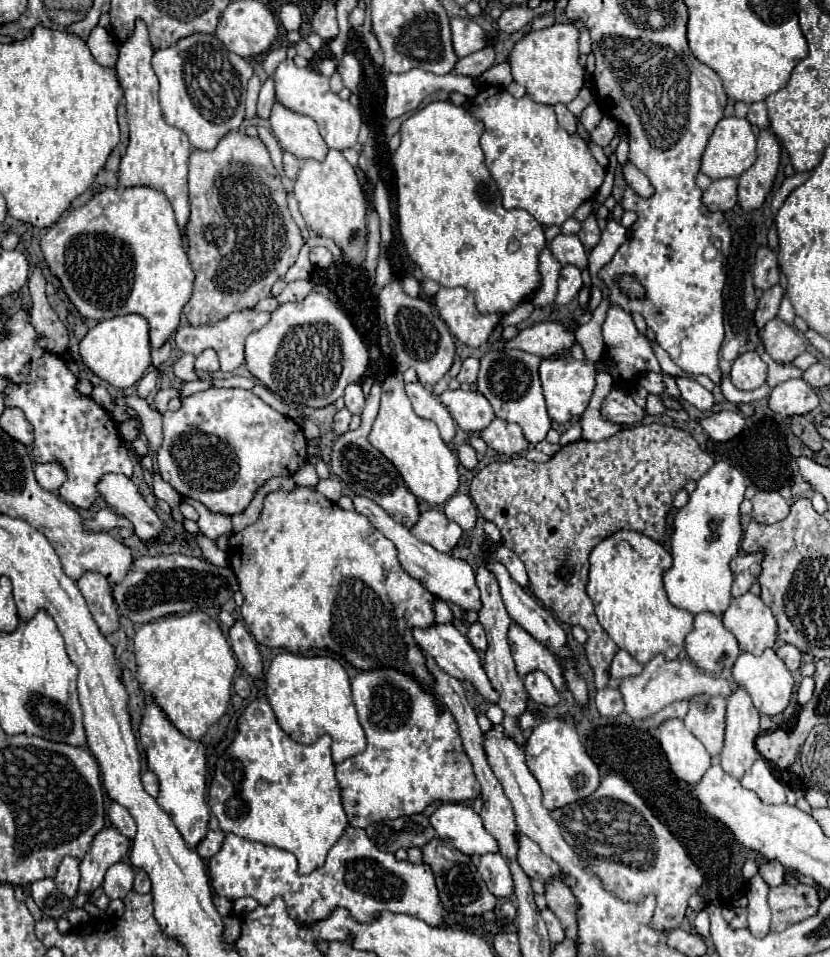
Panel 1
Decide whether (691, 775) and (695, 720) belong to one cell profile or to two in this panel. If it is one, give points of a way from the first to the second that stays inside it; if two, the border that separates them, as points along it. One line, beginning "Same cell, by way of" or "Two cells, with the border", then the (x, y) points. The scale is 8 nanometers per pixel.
Two cells, with the border (683, 719), (686, 728), (704, 744), (713, 759)

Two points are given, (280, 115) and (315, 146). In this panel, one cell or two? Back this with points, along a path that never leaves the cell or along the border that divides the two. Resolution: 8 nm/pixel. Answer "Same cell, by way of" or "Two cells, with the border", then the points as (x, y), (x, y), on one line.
Same cell, by way of (310, 147)

